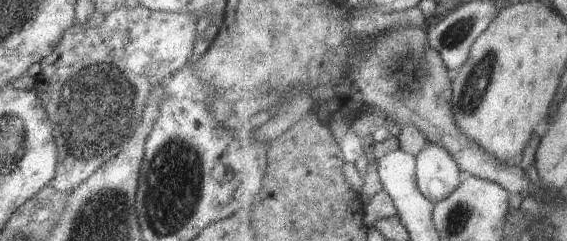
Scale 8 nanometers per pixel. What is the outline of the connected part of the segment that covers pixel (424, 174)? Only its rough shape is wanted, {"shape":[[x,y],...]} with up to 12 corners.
{"shape":[[443,145],[417,157],[422,193],[434,203],[460,187],[459,161]]}

